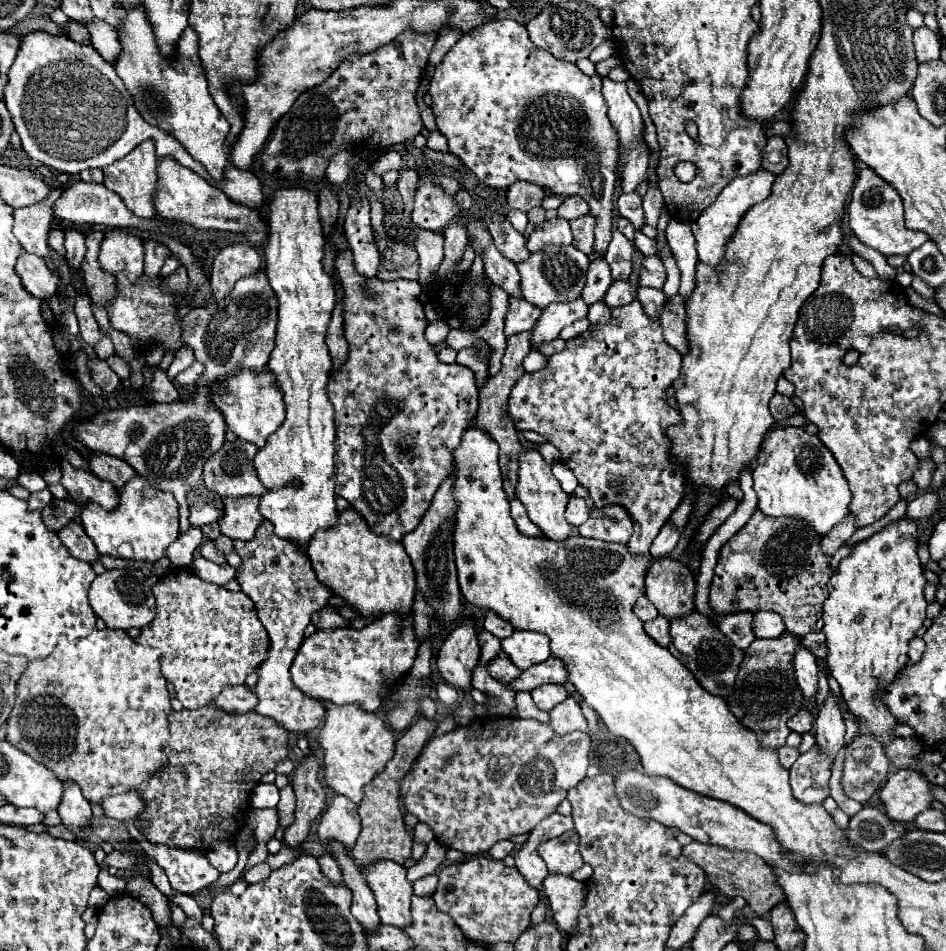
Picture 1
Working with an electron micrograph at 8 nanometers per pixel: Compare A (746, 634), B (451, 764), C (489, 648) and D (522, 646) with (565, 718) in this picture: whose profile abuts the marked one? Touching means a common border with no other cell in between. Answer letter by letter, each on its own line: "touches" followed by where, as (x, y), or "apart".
A: apart
B: touches (564, 733)
C: apart
D: apart

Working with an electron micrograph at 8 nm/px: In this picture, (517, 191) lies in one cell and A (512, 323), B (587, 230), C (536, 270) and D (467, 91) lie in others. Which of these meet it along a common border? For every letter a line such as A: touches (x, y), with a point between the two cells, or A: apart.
A: apart
B: apart
C: apart
D: touches (531, 183)

